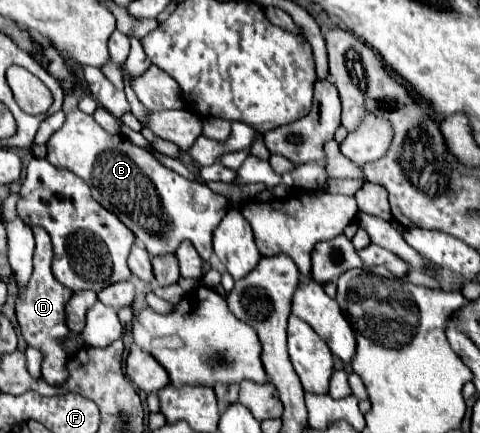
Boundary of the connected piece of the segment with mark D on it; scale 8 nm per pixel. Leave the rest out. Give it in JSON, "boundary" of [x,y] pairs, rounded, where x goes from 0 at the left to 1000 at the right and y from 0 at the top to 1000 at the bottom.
{"boundary":[[[67,524],[71,552],[75,552],[75,575],[71,575],[71,630],[58,654],[58,667],[50,681],[33,691],[33,732],[42,746],[42,764],[63,801],[75,801],[88,815],[88,871],[104,889],[133,889],[142,875],[142,829],[146,820],[133,806],[133,783],[150,769],[146,755],[138,751],[138,700],[154,681],[150,667],[138,667],[113,644],[108,630],[108,557],[96,529],[88,524]]]}

